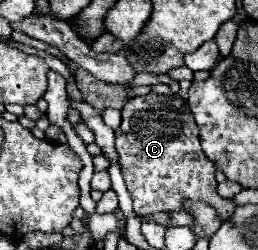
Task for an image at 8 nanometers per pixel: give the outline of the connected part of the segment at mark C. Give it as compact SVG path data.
M147 94L131 98L123 108L123 122L115 130L115 148L119 154L121 174L133 198L137 216L155 212L181 212L185 200L201 200L215 208L221 220L229 220L235 202L219 196L215 180L215 164L201 150L199 128L181 96Z

